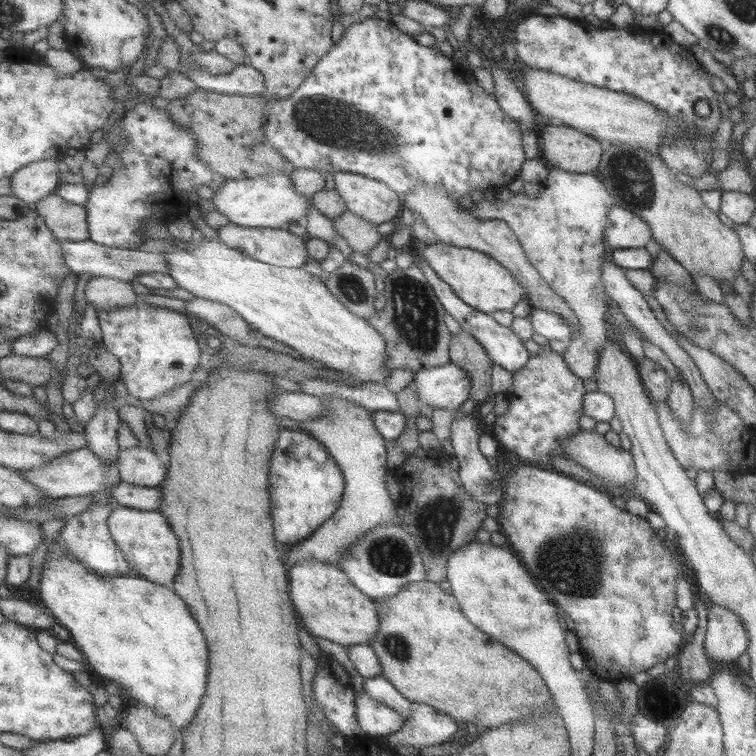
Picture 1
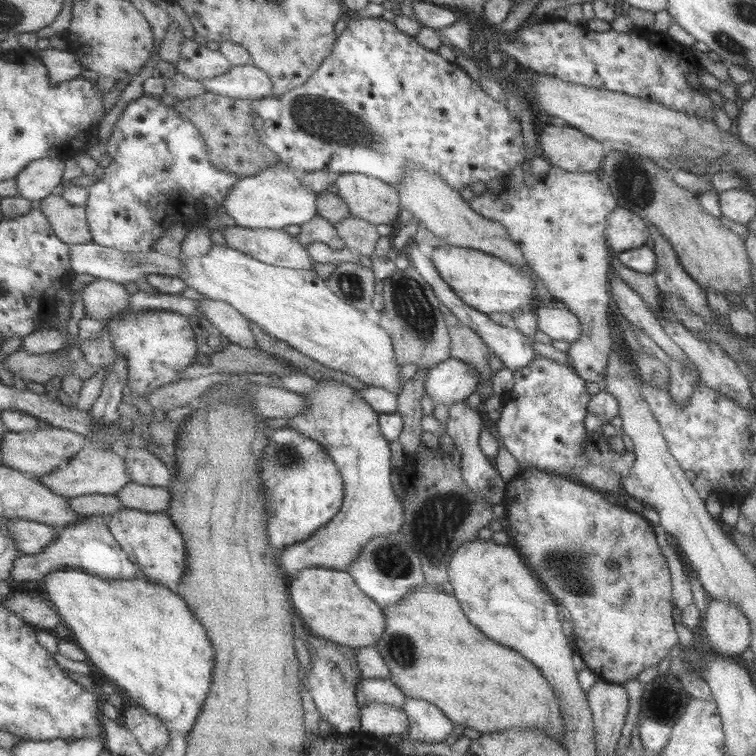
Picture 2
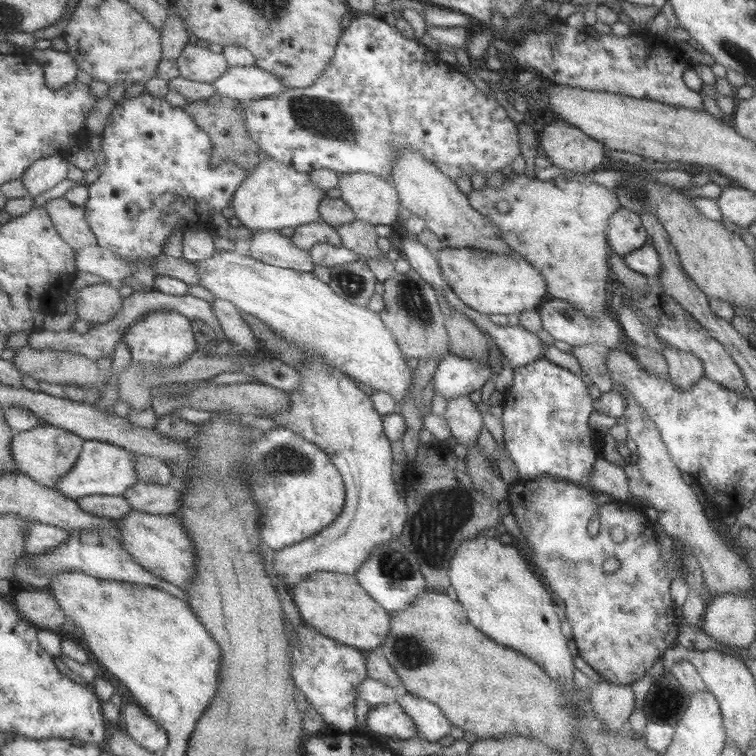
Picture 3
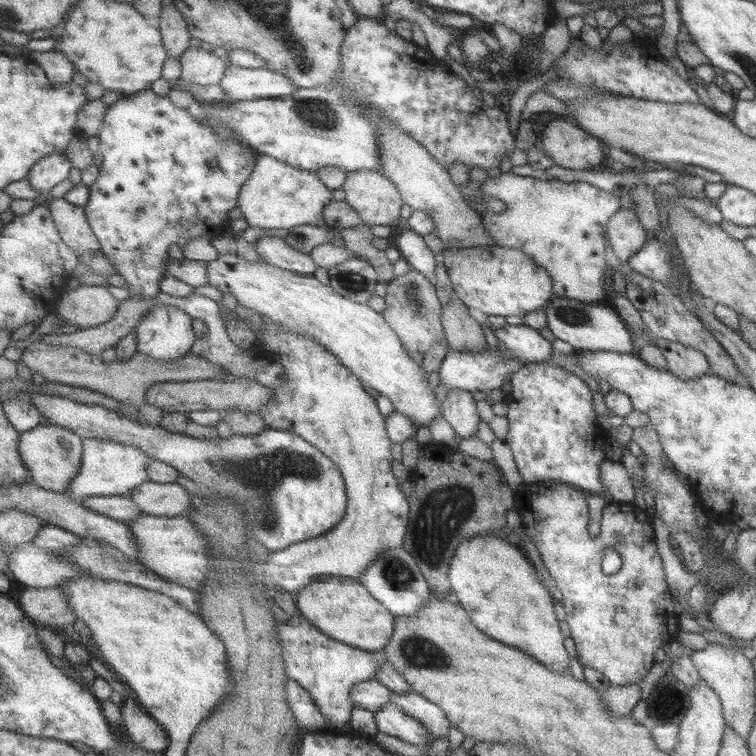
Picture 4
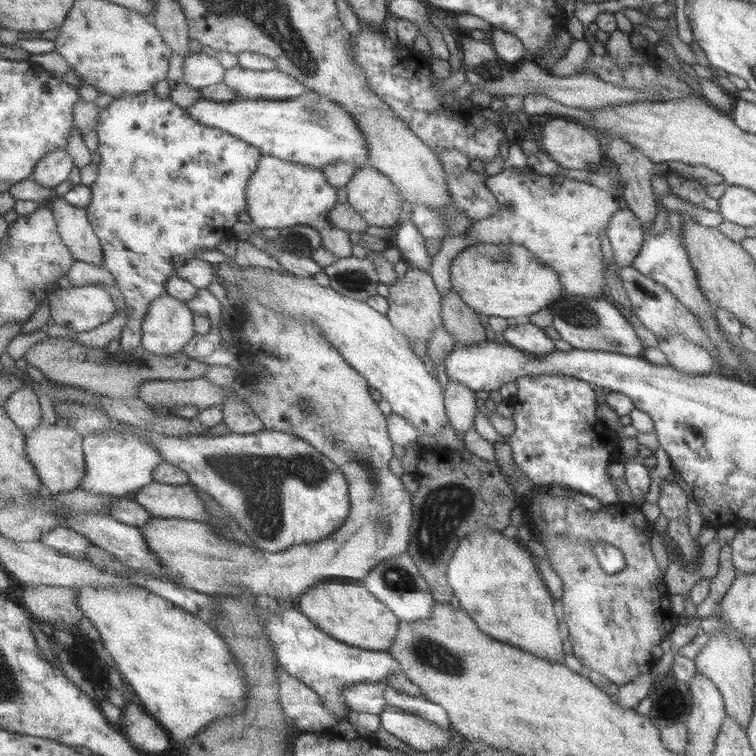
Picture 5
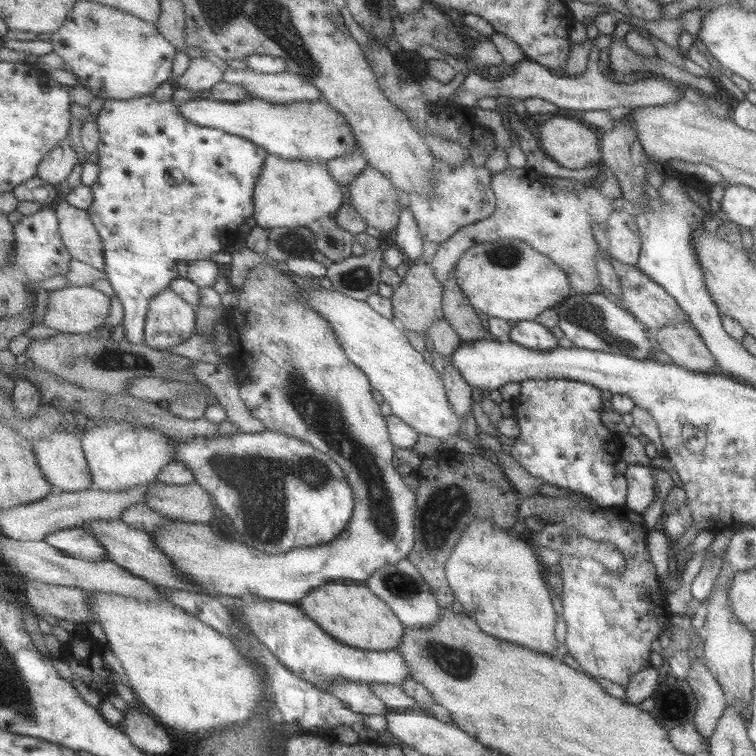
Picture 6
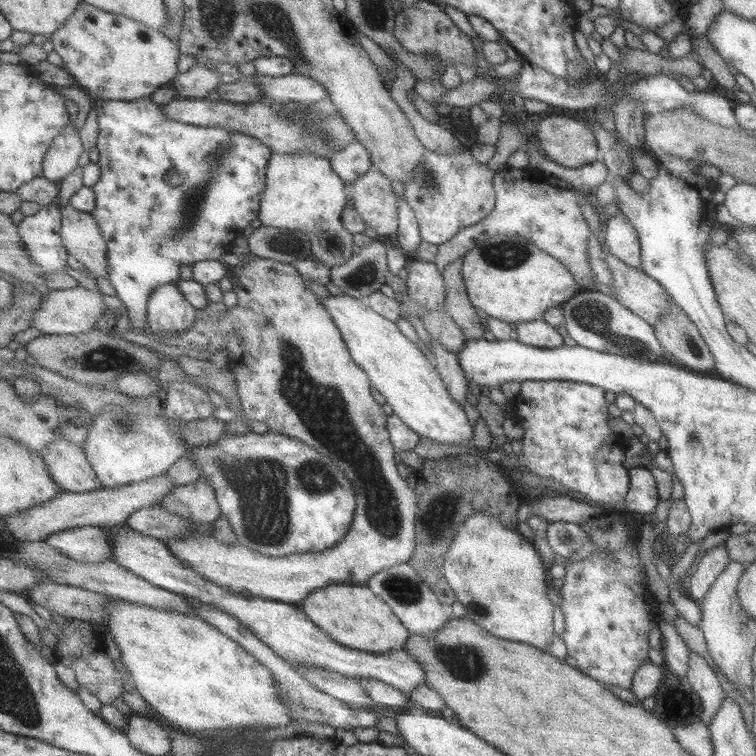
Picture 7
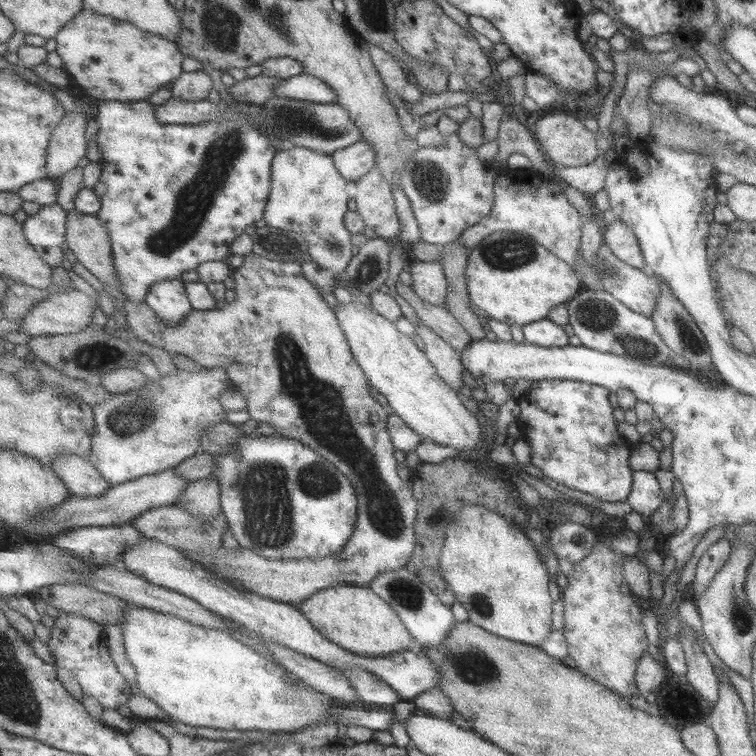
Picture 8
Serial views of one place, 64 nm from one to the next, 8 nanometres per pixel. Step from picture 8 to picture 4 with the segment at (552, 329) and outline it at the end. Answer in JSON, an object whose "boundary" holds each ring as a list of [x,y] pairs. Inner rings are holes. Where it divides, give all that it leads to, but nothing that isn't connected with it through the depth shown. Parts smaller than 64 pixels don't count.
{"boundary":[[[524,324],[492,328],[500,346],[514,354],[523,363],[541,363],[551,358],[551,344],[539,335],[538,330]]]}

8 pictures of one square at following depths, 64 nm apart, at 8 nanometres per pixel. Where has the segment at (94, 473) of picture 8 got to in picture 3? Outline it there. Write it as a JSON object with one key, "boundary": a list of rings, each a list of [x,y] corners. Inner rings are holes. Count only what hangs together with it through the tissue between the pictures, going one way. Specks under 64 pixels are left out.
{"boundary":[[[47,424],[36,426],[33,430],[18,431],[12,443],[11,451],[13,451],[18,470],[28,474],[42,485],[55,489],[58,480],[68,475],[79,462],[86,440],[67,429]]]}

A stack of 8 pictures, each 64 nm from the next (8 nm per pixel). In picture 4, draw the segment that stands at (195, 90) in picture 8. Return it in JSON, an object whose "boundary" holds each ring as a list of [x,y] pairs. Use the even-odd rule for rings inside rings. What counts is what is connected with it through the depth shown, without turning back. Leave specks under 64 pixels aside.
{"boundary":[[[189,47],[179,60],[181,78],[202,85],[220,84],[229,65],[229,62],[216,56],[213,51],[208,52],[201,47]]]}

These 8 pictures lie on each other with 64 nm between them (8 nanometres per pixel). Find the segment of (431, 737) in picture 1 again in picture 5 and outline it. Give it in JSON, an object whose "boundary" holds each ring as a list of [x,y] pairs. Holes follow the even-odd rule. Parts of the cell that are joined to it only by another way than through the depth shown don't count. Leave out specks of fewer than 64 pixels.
{"boundary":[[[393,686],[386,688],[386,697],[389,705],[395,705],[402,708],[407,713],[417,714],[431,720],[433,724],[438,724],[441,728],[449,728],[452,726],[451,719],[449,718],[445,707],[431,702],[427,697],[413,696],[405,692],[397,690]]]}

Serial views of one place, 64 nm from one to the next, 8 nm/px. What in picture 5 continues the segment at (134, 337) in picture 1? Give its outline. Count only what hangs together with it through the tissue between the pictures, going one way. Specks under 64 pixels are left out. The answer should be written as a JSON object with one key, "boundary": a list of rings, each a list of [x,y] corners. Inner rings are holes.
{"boundary":[[[166,292],[150,304],[143,328],[143,349],[155,357],[183,353],[195,336],[195,317],[189,304]]]}

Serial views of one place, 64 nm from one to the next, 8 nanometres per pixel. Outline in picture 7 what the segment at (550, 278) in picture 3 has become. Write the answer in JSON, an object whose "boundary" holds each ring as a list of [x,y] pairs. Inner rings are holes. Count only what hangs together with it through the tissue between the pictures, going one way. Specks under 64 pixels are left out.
{"boundary":[[[507,166],[497,172],[494,178],[496,190],[495,210],[479,224],[462,228],[449,243],[440,244],[435,264],[444,273],[447,267],[483,241],[494,236],[506,234],[522,237],[537,245],[543,252],[550,253],[555,260],[561,261],[571,273],[579,290],[594,288],[594,272],[588,263],[588,236],[590,230],[584,219],[580,198],[587,200],[595,212],[604,214],[605,205],[598,202],[593,192],[577,190],[566,180],[556,179],[546,173],[540,173],[531,166],[516,169]]]}

